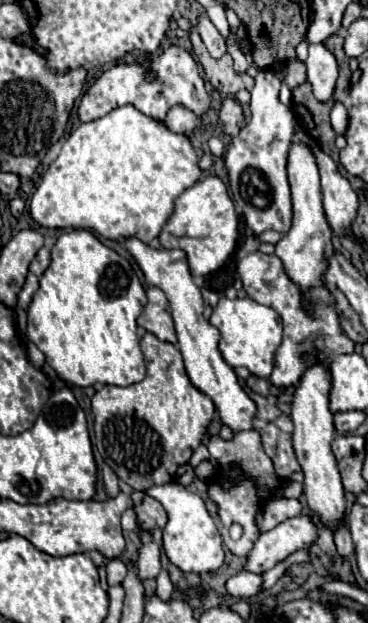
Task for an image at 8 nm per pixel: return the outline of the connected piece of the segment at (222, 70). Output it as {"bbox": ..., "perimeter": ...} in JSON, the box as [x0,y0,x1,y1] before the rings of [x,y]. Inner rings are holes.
{"bbox":[178,19,254,95],"perimeter":[[[180,19],[178,21],[180,29],[188,31],[190,35],[190,41],[192,41],[192,49],[194,49],[194,55],[198,57],[210,85],[220,91],[222,95],[236,95],[240,89],[248,89],[252,91],[254,87],[254,79],[246,73],[236,73],[234,67],[232,67],[232,57],[230,55],[222,55],[220,59],[214,59],[210,57],[210,53],[206,51],[196,27],[188,21],[188,19]]]}

